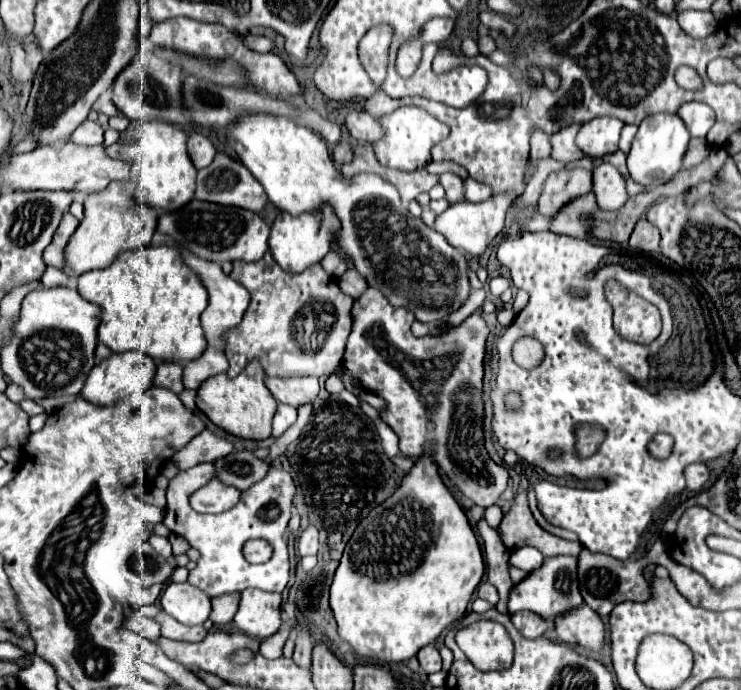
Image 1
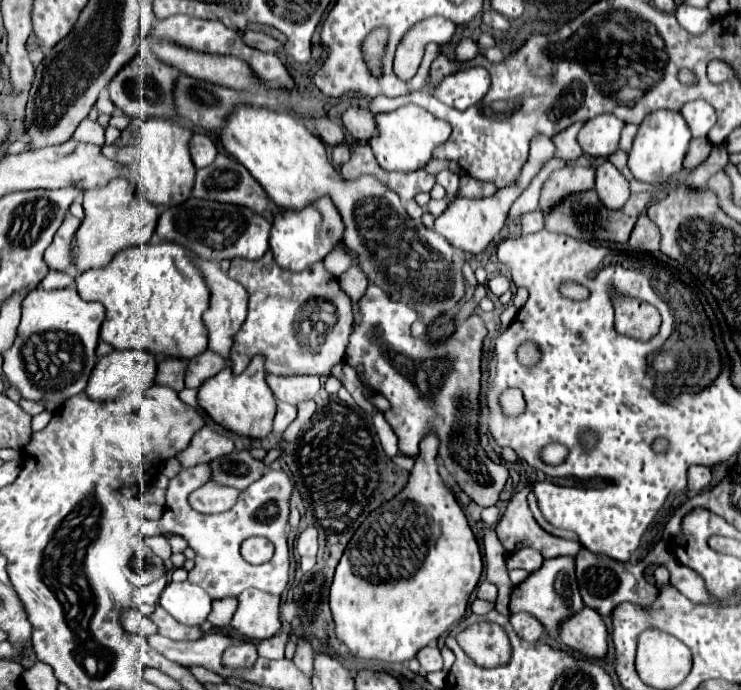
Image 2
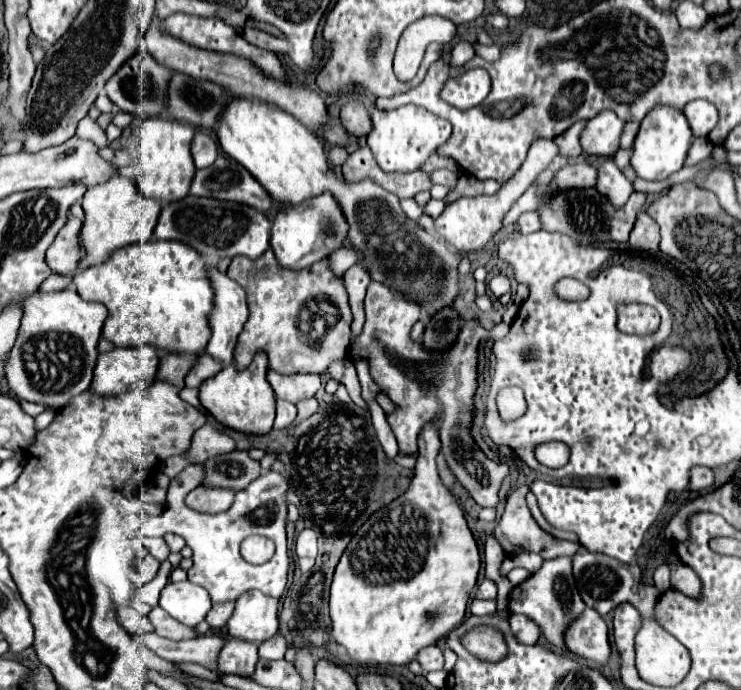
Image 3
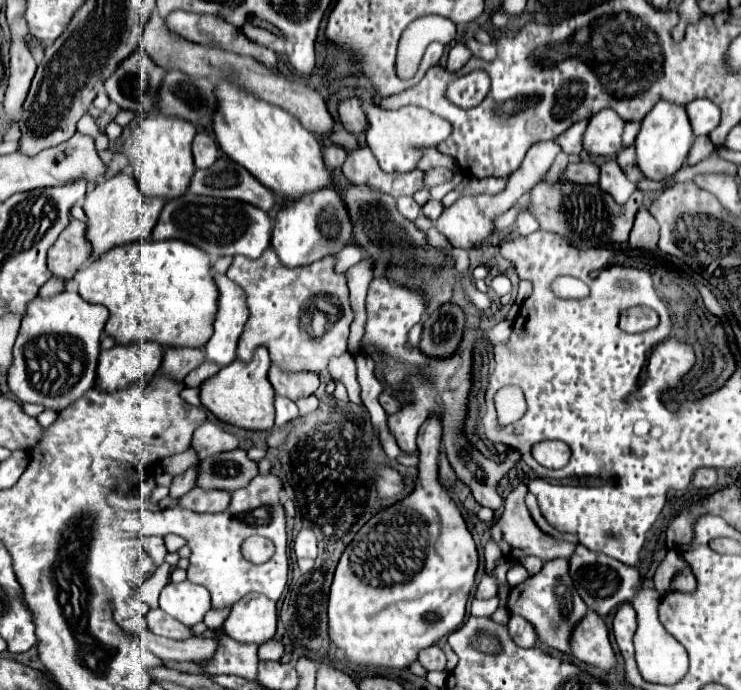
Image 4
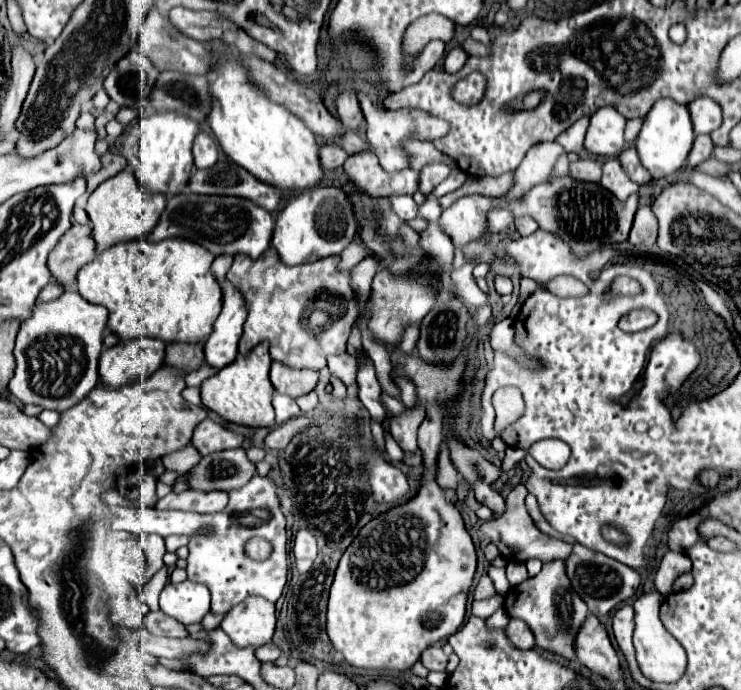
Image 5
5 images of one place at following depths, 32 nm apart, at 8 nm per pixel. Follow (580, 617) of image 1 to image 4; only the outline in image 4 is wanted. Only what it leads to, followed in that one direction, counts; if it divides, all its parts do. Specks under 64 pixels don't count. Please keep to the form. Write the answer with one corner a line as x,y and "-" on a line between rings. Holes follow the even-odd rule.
588,610
584,620
580,620
572,630
570,648
578,660
594,664
602,670
610,670
614,664
614,652
608,640
606,624
592,610

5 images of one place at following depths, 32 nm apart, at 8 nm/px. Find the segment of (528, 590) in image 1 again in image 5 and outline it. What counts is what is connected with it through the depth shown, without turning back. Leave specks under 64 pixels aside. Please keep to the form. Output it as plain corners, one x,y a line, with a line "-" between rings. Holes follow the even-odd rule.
564,560
546,562
534,578
528,578
516,588
510,588
506,594
504,608
510,616
524,620
532,628
536,644
540,648
556,652
568,660
574,660
574,638
580,624
588,616
588,608
584,600
572,590
572,584
566,576

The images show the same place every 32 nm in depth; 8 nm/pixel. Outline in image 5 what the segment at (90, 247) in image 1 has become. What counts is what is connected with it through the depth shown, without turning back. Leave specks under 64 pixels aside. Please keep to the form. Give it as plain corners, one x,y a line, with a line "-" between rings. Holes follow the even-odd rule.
118,172
116,176
104,180
90,196
86,204
86,214
92,226
92,240
96,242
96,252
110,248
118,242
128,240
142,240
146,238
152,228
158,224
162,210
166,208
164,194
150,194
138,186
136,176
132,172

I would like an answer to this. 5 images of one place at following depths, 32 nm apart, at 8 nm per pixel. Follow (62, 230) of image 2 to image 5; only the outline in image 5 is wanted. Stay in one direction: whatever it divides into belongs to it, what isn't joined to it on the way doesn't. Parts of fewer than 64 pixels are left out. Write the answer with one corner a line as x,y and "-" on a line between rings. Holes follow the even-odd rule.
72,222
72,228
64,232
54,250
48,254
48,268
52,278
68,288
76,280
78,270
94,258
96,250
90,236
90,226

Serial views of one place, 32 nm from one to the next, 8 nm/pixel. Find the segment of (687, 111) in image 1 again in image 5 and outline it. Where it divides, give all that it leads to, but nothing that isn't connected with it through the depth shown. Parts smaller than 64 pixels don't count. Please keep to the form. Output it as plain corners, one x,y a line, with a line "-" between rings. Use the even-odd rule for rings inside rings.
706,96
690,102
688,112
690,112
696,134
710,134
722,124
722,108
716,102
708,100

